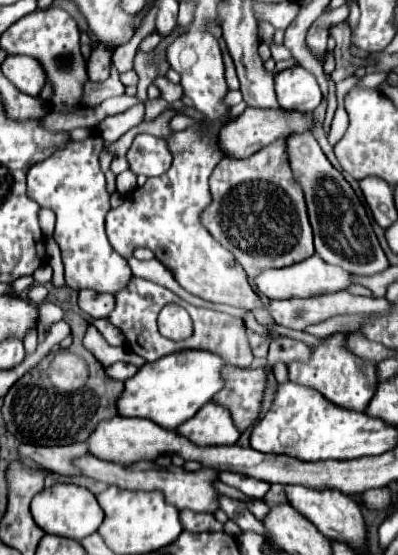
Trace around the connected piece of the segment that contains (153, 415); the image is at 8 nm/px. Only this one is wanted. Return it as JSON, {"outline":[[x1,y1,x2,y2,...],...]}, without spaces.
{"outline":[[182,349,170,353,154,363,146,363,138,369,136,377,130,377,124,383,124,393,118,399,118,411,124,417,144,417,164,429,176,429,182,421,194,417,198,409,210,403,212,397,224,387,224,367,228,367,228,363,214,351]]}

